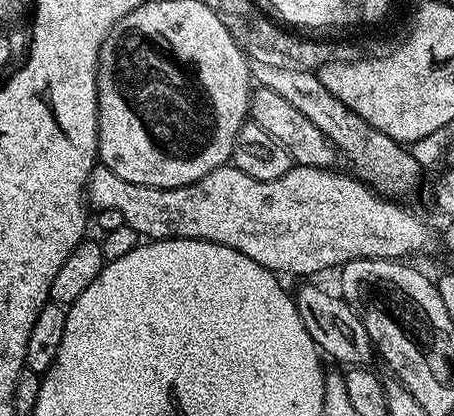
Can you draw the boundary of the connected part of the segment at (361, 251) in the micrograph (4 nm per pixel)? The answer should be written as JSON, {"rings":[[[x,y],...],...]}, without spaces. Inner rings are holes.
{"rings":[[[226,163],[203,175],[203,179],[195,179],[195,183],[187,183],[174,189],[160,189],[127,183],[127,179],[119,179],[115,171],[98,164],[89,176],[87,201],[94,210],[123,211],[125,224],[130,225],[142,238],[166,241],[172,237],[182,237],[219,243],[247,255],[247,259],[255,259],[255,263],[259,263],[264,269],[278,275],[294,273],[301,277],[297,279],[312,278],[309,277],[312,273],[321,273],[324,269],[336,270],[355,259],[409,259],[412,253],[421,253],[432,243],[433,237],[429,234],[428,227],[411,210],[397,205],[401,203],[396,200],[374,193],[365,182],[358,181],[348,172],[333,172],[337,171],[294,164],[287,175],[279,175],[279,179],[260,181],[251,179],[251,175],[243,175],[243,171],[239,171],[232,163]]]}

